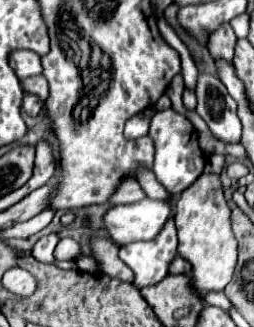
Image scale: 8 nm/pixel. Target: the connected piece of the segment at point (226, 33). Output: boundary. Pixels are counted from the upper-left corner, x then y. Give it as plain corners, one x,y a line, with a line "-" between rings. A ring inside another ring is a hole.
227,24
227,28
219,28
219,32
215,32
215,36
211,36
209,46
207,46
211,58
231,62
233,54
235,54
235,42
237,42
237,36
233,34
229,24

